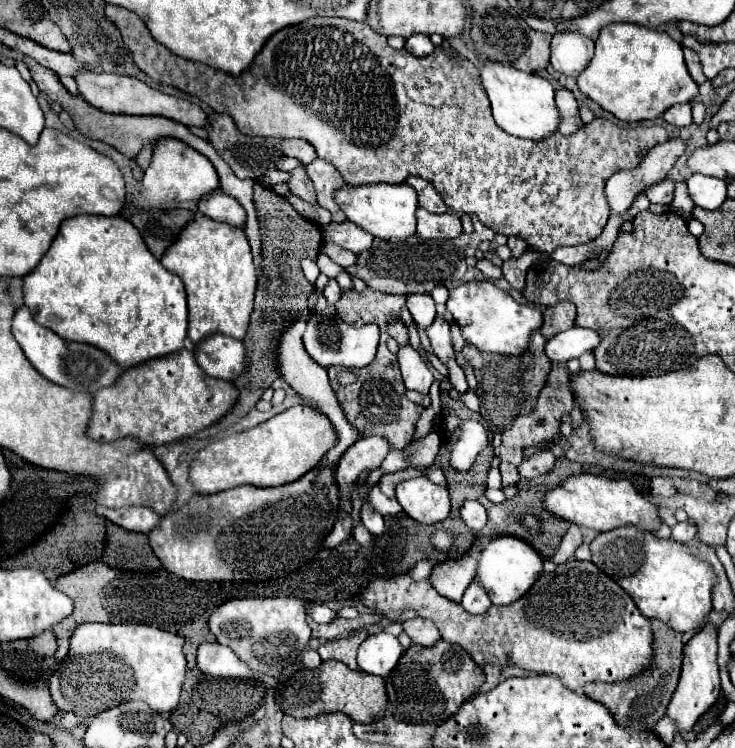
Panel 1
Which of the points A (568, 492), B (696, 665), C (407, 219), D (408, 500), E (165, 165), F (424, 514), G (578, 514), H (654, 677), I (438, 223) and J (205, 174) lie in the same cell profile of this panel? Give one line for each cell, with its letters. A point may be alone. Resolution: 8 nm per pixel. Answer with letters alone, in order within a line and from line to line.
A G
B
C
D F
E J
H
I

